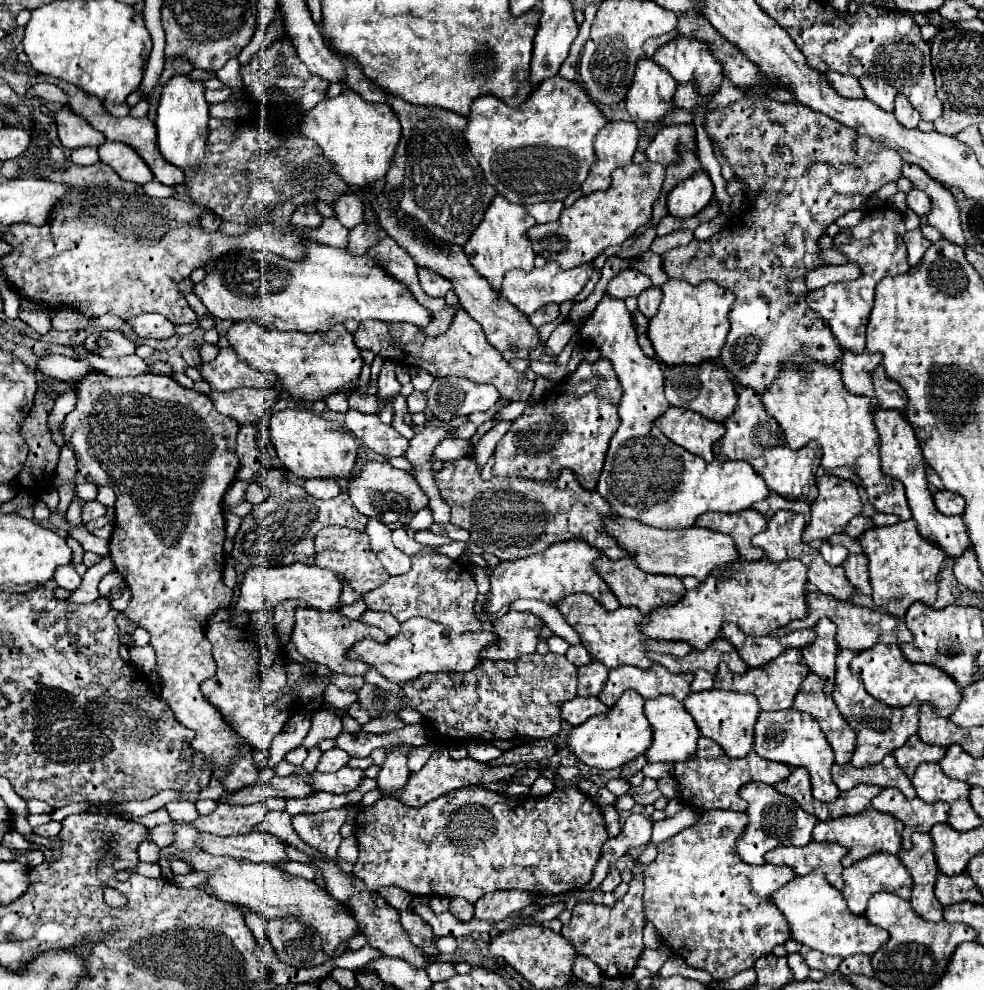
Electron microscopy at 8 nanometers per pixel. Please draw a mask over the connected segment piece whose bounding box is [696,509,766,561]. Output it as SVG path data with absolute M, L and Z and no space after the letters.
M744 509L744 511L728 513L728 515L704 513L700 515L700 519L696 519L696 525L730 535L732 541L736 543L736 551L740 551L740 557L744 561L758 561L764 557L764 551L750 543L752 535L766 529L764 515L754 509Z

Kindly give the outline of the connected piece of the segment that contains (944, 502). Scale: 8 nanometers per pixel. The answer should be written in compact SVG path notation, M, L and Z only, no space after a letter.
M946 489L934 495L934 503L938 511L942 511L944 515L962 515L964 513L964 497L952 491L946 491Z

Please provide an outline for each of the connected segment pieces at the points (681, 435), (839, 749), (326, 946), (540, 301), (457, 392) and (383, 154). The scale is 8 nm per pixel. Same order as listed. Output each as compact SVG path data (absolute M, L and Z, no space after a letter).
M670 407L660 419L656 419L656 427L670 441L706 461L714 459L712 445L724 435L722 423L704 419L702 415L680 407Z
M810 673L804 679L804 683L794 699L794 709L810 713L818 721L828 743L832 745L836 763L846 765L854 753L856 733L844 721L834 699L830 695L826 695L822 691L822 687L824 687L824 681L816 673Z
M176 823L174 847L178 847L180 851L190 855L190 867L194 871L206 871L210 875L206 885L214 889L214 893L220 901L240 903L244 907L250 907L256 913L260 913L266 921L288 919L288 917L300 919L302 923L310 925L312 929L316 929L322 935L322 950L329 956L336 951L336 947L342 941L348 941L358 931L358 925L356 925L356 919L352 917L352 913L348 909L344 909L336 899L332 899L332 895L328 891L320 889L314 881L284 875L282 871L278 871L272 865L236 861L232 857L216 857L216 855L198 851L194 847L196 835L198 835L198 829L190 827L190 823Z
M548 261L546 267L542 269L532 269L532 271L520 271L520 269L512 269L506 273L504 283L502 283L502 295L520 311L524 311L526 315L532 315L534 311L538 311L540 307L548 305L548 303L564 303L574 299L584 285L588 283L592 275L592 265L580 265L574 269L560 269L556 261Z
M460 377L434 379L428 395L428 409L440 419L470 415L476 411L488 411L500 399L500 393L492 385L478 385Z
M344 89L334 99L320 101L302 119L302 135L318 143L324 157L336 165L338 175L348 185L366 185L386 177L402 129L396 113L386 103L366 103L356 91Z

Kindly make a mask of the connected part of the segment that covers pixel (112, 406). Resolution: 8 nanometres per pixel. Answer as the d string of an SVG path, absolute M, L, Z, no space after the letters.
M90 371L86 373L78 383L76 383L76 407L66 415L64 419L64 427L62 431L66 433L66 443L68 447L72 447L74 455L76 455L76 461L78 461L78 471L82 477L86 477L86 481L94 483L94 485L108 485L114 493L116 493L116 505L114 505L114 511L116 511L116 517L114 517L114 533L110 537L110 559L114 561L114 567L116 571L124 577L126 585L130 587L132 591L132 601L128 605L128 609L124 611L124 615L138 623L140 627L144 627L148 633L150 633L150 645L154 647L156 651L156 657L158 657L158 673L160 673L160 679L162 679L162 693L160 697L164 701L168 701L170 709L174 711L176 719L186 725L188 729L194 729L196 731L196 737L192 741L192 749L196 749L198 753L204 753L208 757L208 761L212 763L214 769L220 769L220 767L228 767L228 775L224 777L224 787L226 787L226 793L234 793L246 785L254 785L256 779L258 779L258 769L254 767L254 759L252 759L252 749L246 749L246 747L238 747L240 745L240 737L234 733L232 727L228 727L228 723L224 723L224 717L216 711L216 707L212 707L208 703L208 699L204 699L204 693L200 691L200 683L210 679L212 673L216 673L216 663L212 659L212 647L210 647L210 641L206 639L204 631L206 631L206 625L208 625L208 619L210 615L216 611L216 609L224 609L230 605L230 599L232 599L232 589L226 587L222 583L222 569L224 569L224 549L222 549L222 543L226 539L226 533L224 533L224 513L222 513L222 499L224 499L224 493L226 489L232 485L234 477L236 477L236 471L238 471L238 457L234 453L234 447L236 447L236 435L238 435L238 421L232 419L232 417L226 417L222 413L216 411L214 403L210 401L208 395L202 395L194 389L184 389L180 387L172 377L166 377L166 375L154 375L154 373L142 373L142 375L136 375L136 377L108 377L104 373L98 373L98 371Z

